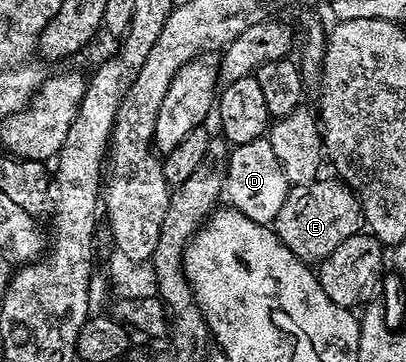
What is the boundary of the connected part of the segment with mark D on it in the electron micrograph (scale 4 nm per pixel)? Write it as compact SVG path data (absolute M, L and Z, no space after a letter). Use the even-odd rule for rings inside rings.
M262 136L230 149L224 193L227 202L229 198L228 205L232 209L243 212L243 216L256 222L271 224L275 216L279 216L279 208L283 208L283 200L287 200L290 189L291 183L287 180L268 137Z

